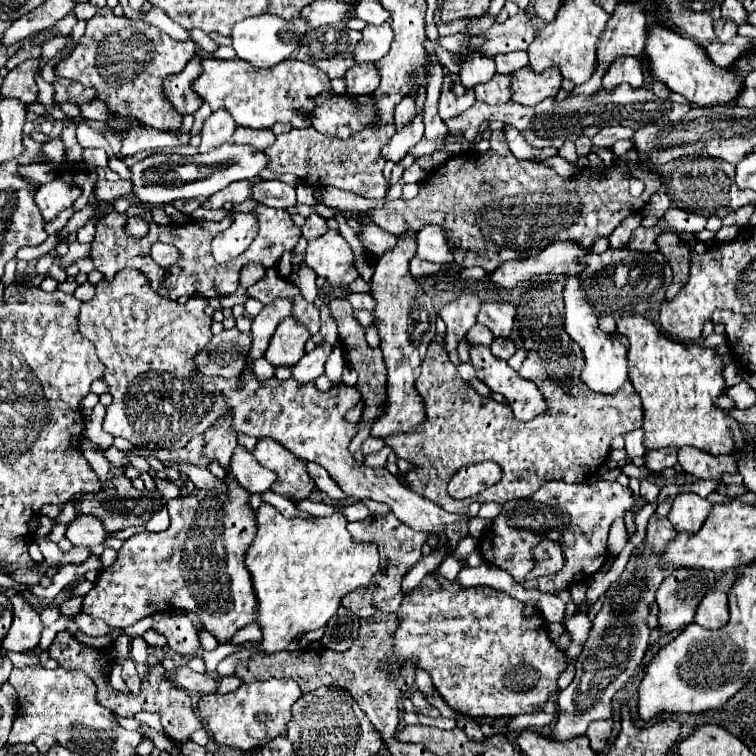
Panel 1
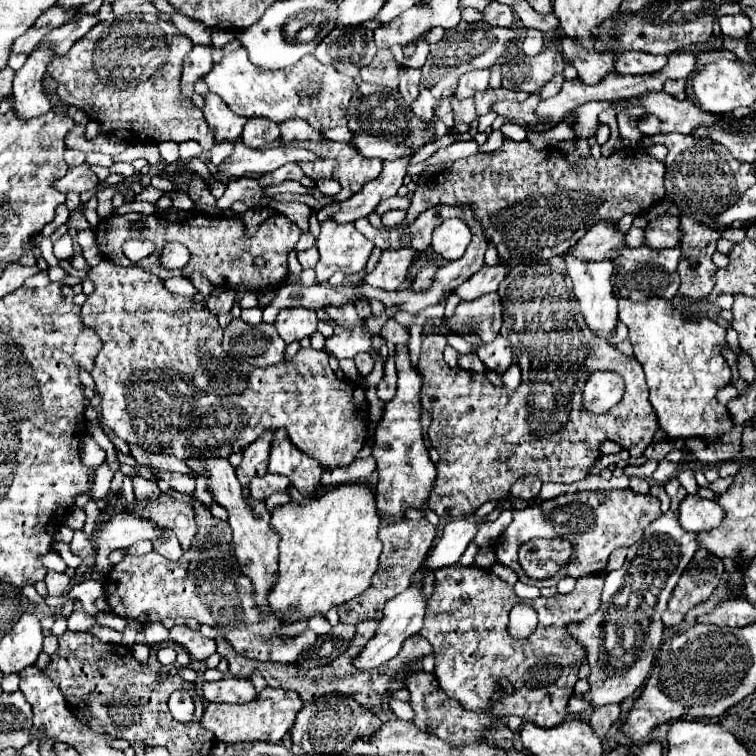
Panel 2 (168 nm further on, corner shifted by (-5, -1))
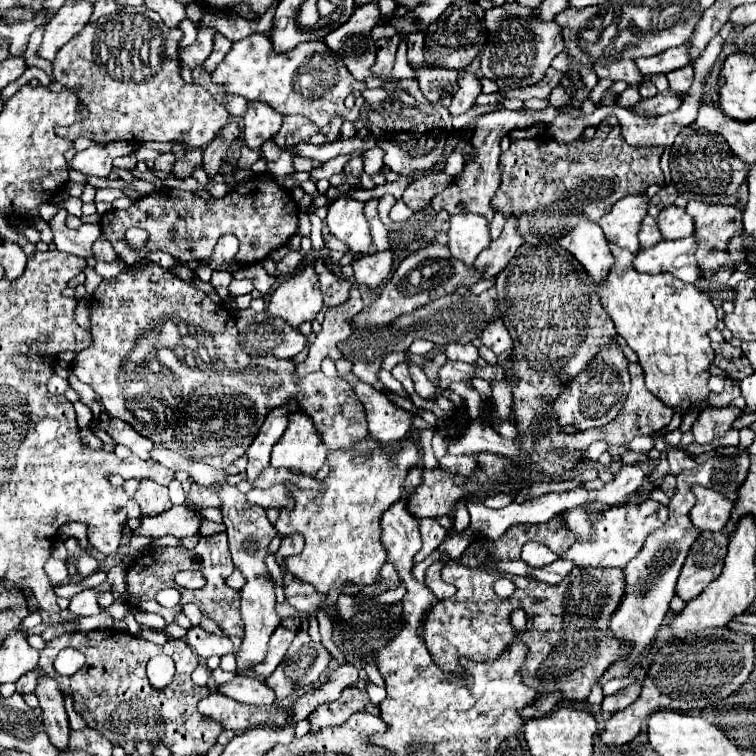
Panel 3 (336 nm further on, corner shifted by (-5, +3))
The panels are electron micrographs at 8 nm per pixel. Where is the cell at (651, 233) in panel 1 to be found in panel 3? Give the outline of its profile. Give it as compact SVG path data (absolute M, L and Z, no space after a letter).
M669 206L669 208L661 210L657 222L659 222L661 234L665 240L687 238L693 234L693 218L685 212L685 208Z

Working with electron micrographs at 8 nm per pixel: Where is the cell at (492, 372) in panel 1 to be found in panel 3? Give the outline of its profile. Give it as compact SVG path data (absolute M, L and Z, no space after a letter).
M495 320L493 324L489 324L489 328L485 328L485 332L481 334L481 342L497 356L503 356L513 348L513 340L501 320Z

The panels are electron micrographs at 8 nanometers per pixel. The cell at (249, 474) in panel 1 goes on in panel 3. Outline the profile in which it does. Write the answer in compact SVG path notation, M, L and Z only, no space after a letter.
M275 484L267 490L251 490L247 494L247 500L261 508L275 508L275 510L293 508L293 496L289 496L289 488L285 484Z

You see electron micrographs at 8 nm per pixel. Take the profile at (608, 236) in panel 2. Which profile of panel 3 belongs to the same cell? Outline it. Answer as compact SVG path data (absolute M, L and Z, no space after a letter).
M645 194L625 196L625 200L613 204L611 212L597 220L597 224L605 232L605 238L621 248L629 248L631 252L637 252L637 248L641 248L637 234L643 218L647 216L647 204L649 198Z

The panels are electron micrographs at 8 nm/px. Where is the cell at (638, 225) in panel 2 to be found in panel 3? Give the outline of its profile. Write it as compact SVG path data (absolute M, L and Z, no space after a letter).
M647 216L647 218L643 220L641 232L639 232L639 242L641 242L641 246L649 248L649 246L657 244L661 238L663 238L663 236L661 236L661 232L659 232L659 228L657 228L657 220L651 218L651 216Z

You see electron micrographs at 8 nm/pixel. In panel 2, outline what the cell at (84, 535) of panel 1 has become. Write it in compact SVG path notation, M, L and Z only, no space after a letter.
M119 512L99 524L99 528L91 536L91 542L97 546L101 560L109 560L107 556L113 550L127 548L139 540L155 540L155 538L159 538L157 524L153 524L151 520L139 518L135 514Z

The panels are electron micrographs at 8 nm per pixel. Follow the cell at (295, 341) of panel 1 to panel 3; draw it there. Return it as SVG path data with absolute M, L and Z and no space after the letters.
M307 264L279 284L269 298L267 310L297 328L305 320L315 320L321 306L323 298L317 272L313 264Z

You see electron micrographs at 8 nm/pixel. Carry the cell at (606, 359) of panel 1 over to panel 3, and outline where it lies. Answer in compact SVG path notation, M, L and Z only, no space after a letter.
M581 216L577 228L573 228L565 236L561 236L559 244L567 252L573 252L573 256L579 260L579 264L593 278L595 286L601 286L601 282L605 280L605 276L609 274L609 268L613 264L609 242L605 240L601 226L597 226L587 216Z

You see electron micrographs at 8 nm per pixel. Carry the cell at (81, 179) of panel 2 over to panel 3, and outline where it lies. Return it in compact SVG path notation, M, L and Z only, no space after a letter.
M91 144L87 150L75 154L75 158L69 162L69 168L79 170L81 174L95 174L95 176L107 176L113 168L111 158L105 150L105 146Z

